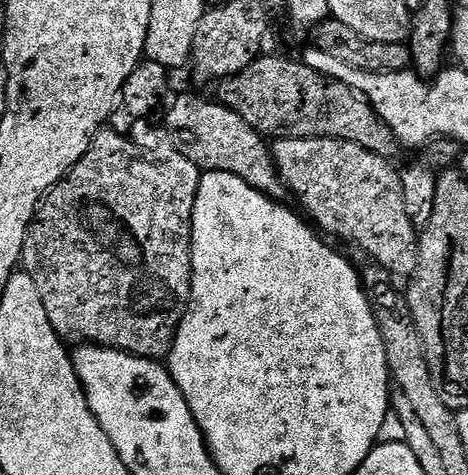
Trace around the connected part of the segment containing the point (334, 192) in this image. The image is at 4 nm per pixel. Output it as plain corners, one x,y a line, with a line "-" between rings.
280,138
272,141
270,147
271,159
275,162
279,179
293,198
295,194
296,200
303,205
302,213
324,235
336,234
339,238
352,238
367,253
366,257
370,261
381,264
396,279
407,280
411,277
417,268
419,234
405,212
400,171
394,170
388,159
377,156
372,150
361,148
361,144
340,138

